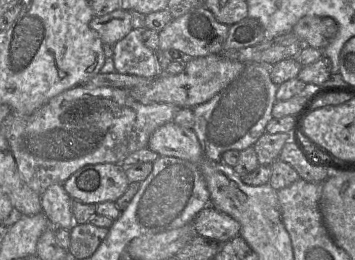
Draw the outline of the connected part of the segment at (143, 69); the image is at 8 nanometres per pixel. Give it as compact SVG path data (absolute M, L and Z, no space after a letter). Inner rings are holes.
M132 29L112 46L115 72L144 78L155 78L160 74L154 51L142 42L142 32Z

